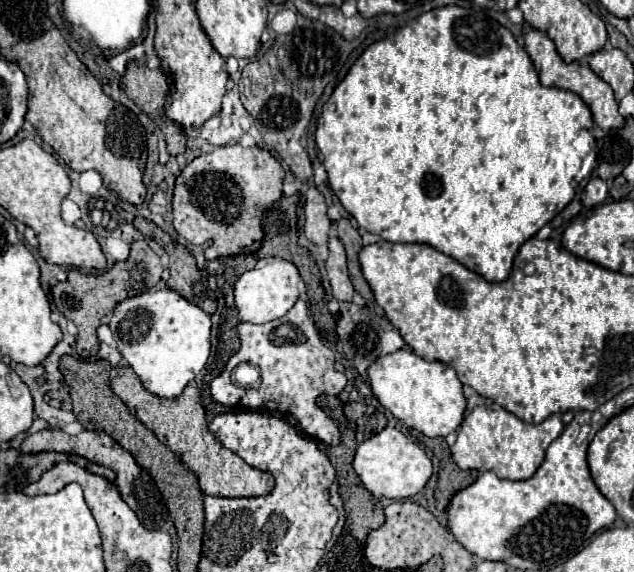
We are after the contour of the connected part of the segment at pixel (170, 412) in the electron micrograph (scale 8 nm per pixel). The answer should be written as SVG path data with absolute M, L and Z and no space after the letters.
M129 365L121 367L117 371L117 377L111 381L111 389L127 405L127 409L137 419L141 419L157 435L157 439L163 445L167 445L199 477L201 491L205 495L215 495L215 497L265 497L265 495L269 495L275 487L273 475L253 469L239 455L225 449L211 435L211 431L207 429L205 409L201 405L199 389L193 385L195 383L189 383L183 389L183 395L179 395L175 399L163 399L163 397L149 393L141 385L139 377L135 375L135 371Z

